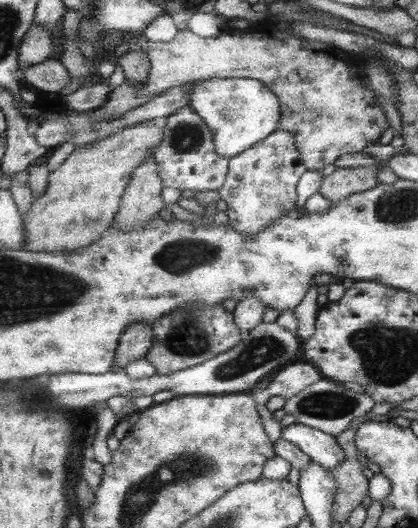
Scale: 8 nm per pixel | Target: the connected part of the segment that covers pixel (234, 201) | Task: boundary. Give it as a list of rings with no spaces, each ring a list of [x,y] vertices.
[[[281,129],[231,158],[227,180],[218,191],[227,204],[229,223],[238,234],[257,234],[293,209],[295,184],[305,167],[301,152],[295,146],[294,135]]]

